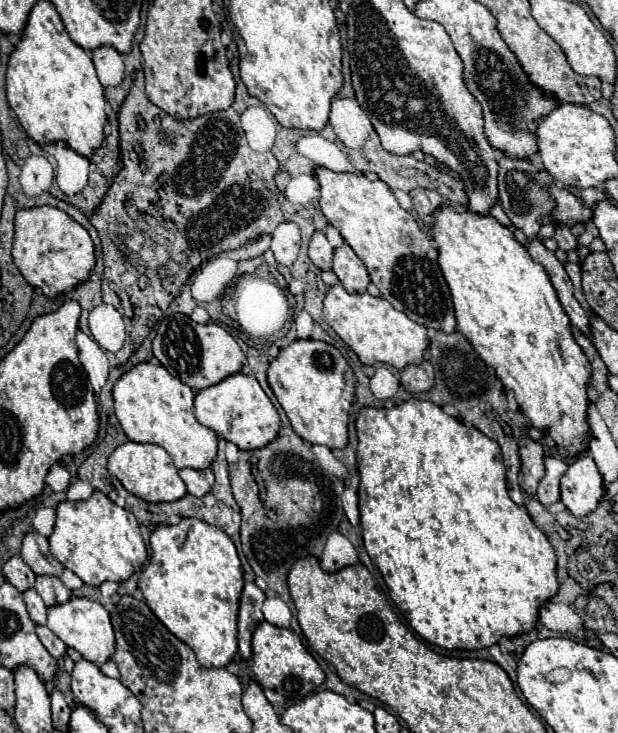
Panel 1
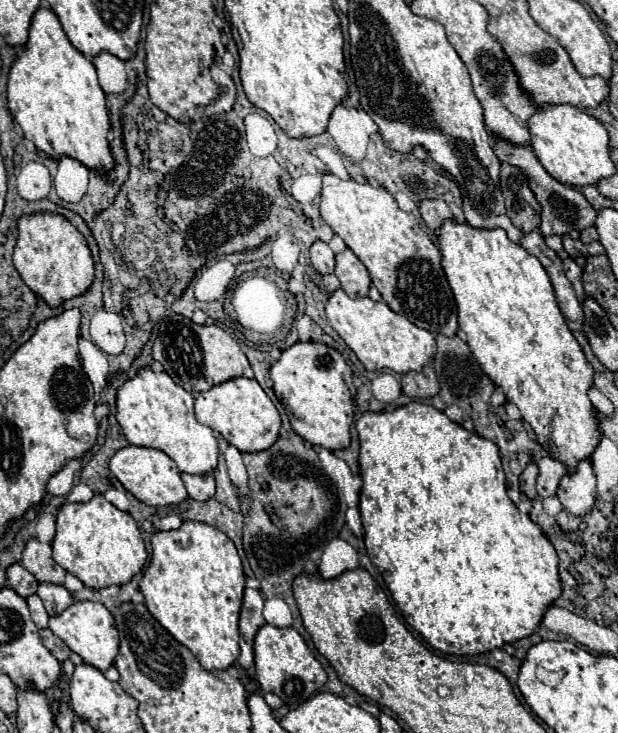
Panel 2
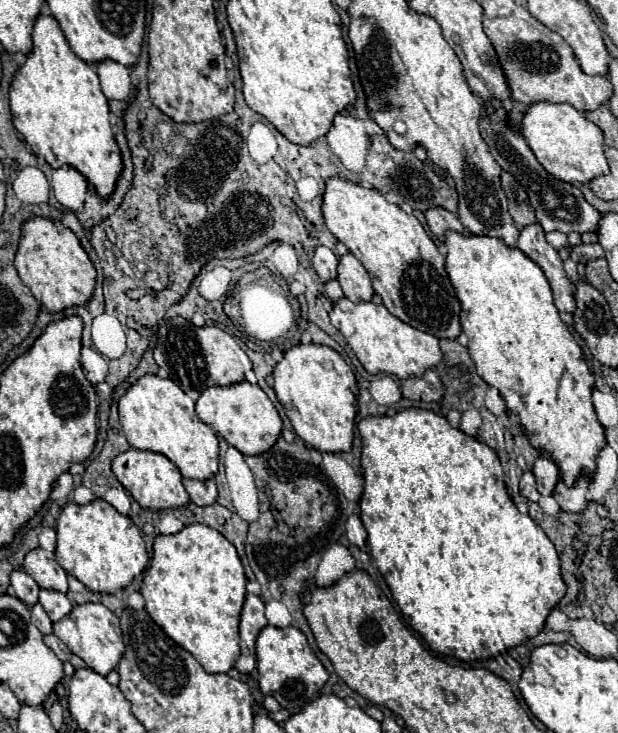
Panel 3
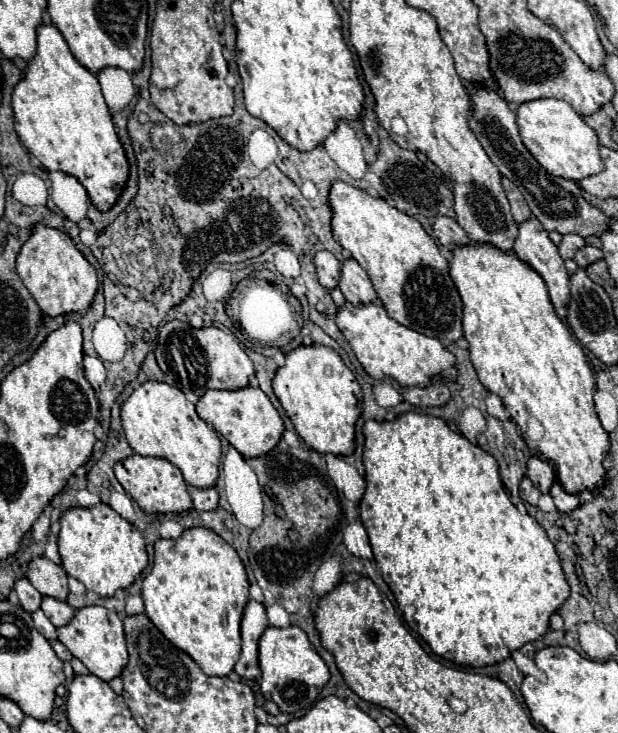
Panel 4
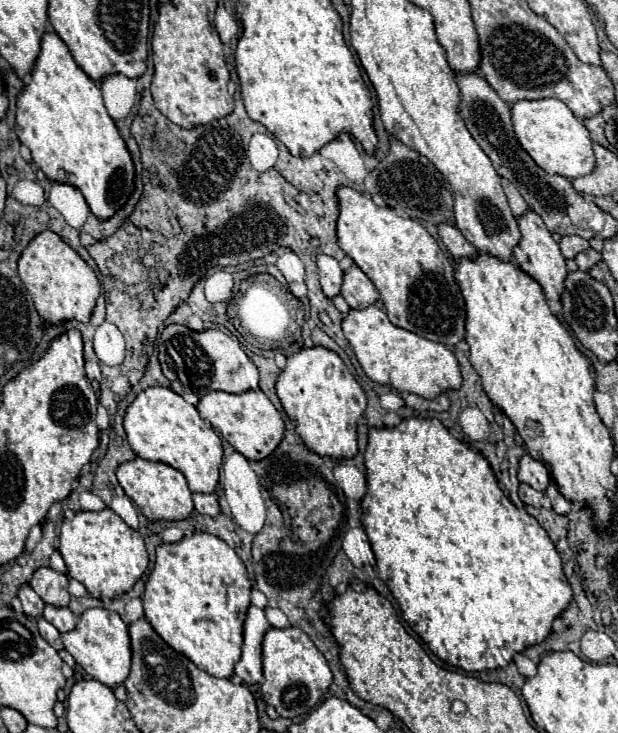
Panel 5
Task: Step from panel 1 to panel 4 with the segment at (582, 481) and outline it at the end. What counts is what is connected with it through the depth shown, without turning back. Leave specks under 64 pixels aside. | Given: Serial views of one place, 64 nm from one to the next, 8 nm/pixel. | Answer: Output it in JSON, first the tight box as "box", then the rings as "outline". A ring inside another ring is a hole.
{"box":[550,482,580,514],"outline":[[[554,482],[554,484],[552,484],[552,488],[550,488],[550,496],[554,498],[556,508],[558,508],[560,512],[564,512],[564,514],[572,512],[572,510],[574,510],[574,508],[578,508],[578,504],[580,504],[580,502],[578,502],[578,496],[566,494],[558,482]]]}

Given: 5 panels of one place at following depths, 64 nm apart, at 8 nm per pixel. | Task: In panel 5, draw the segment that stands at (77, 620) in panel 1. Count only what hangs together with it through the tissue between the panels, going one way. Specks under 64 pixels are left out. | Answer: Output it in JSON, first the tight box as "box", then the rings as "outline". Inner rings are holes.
{"box":[62,608,132,688],"outline":[[[90,608],[80,618],[72,632],[62,634],[64,648],[74,656],[74,660],[84,668],[84,672],[92,678],[102,682],[108,688],[116,688],[126,682],[132,664],[132,648],[130,648],[130,634],[128,624],[112,610],[106,608]]]}

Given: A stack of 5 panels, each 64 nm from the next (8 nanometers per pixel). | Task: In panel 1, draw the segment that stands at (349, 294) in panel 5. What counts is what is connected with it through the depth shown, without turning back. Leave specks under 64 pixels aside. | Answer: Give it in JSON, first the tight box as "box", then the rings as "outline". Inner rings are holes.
{"box":[332,244,370,294],"outline":[[[348,244],[334,250],[334,268],[332,270],[340,278],[346,292],[350,292],[350,294],[366,292],[366,288],[370,284],[368,270]]]}

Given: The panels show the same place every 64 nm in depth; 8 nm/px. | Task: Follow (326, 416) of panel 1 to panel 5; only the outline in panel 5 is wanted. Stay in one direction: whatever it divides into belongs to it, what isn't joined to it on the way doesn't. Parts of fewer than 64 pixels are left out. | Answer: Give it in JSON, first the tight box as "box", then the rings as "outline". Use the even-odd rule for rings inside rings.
{"box":[276,346,366,460],"outline":[[[314,346],[292,354],[276,380],[276,394],[296,424],[298,436],[312,452],[336,460],[356,456],[356,426],[366,410],[366,394],[336,352]]]}

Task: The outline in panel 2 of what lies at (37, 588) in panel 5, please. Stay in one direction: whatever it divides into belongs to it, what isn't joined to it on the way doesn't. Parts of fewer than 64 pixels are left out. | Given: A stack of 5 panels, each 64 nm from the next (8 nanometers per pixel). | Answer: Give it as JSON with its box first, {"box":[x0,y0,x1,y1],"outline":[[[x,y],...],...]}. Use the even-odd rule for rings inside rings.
{"box":[22,540,66,586],"outline":[[[30,540],[22,554],[22,566],[38,580],[64,586],[66,570],[58,566],[52,558],[52,548],[48,544],[40,544],[38,540]]]}

